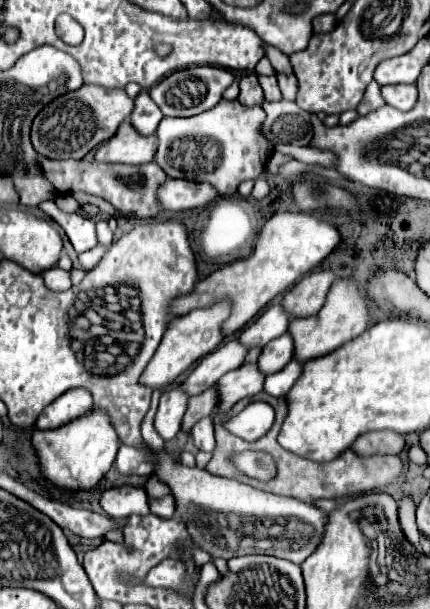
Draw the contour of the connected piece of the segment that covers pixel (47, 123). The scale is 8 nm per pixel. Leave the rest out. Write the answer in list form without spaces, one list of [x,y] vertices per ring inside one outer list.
[[[82,85],[78,91],[70,91],[70,93],[60,95],[58,99],[48,103],[36,115],[36,119],[32,123],[32,145],[34,145],[36,153],[44,159],[82,159],[92,149],[96,149],[100,143],[108,141],[116,133],[120,123],[126,117],[130,117],[132,109],[134,109],[134,99],[130,99],[124,89],[106,89],[100,85]]]

